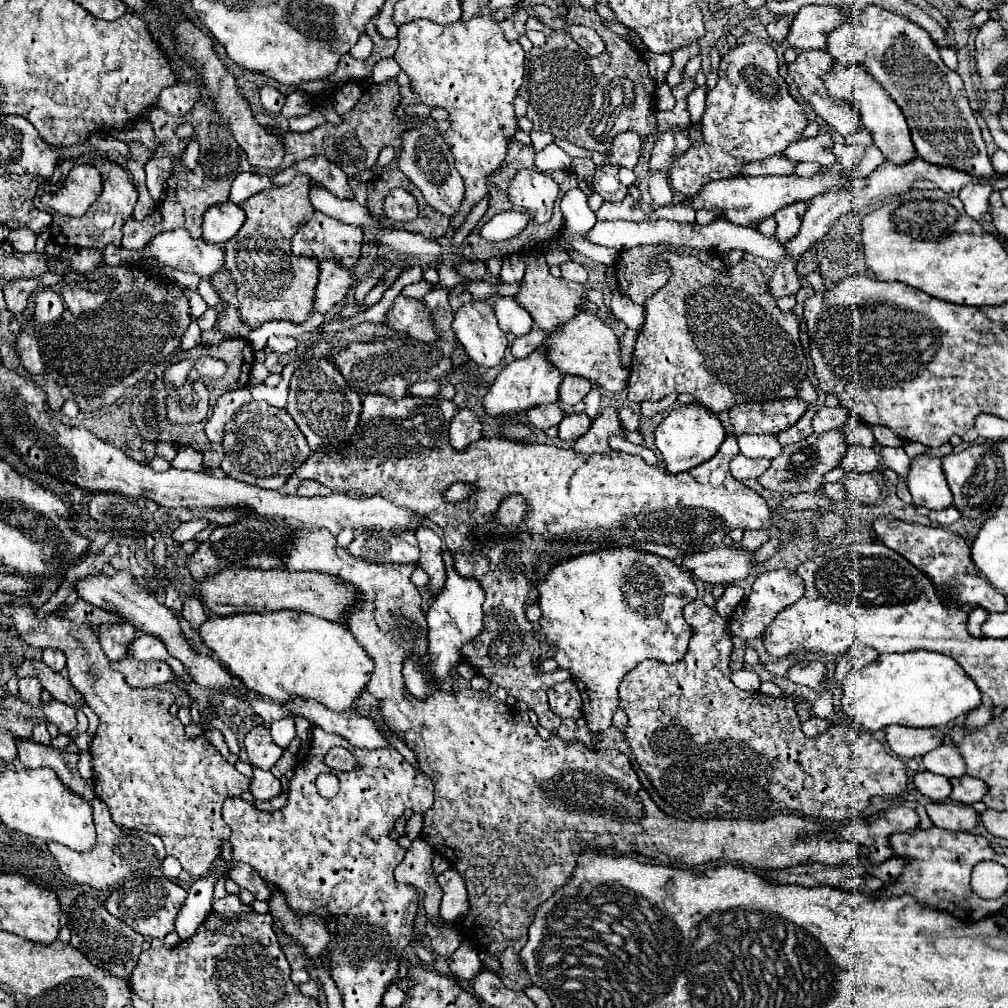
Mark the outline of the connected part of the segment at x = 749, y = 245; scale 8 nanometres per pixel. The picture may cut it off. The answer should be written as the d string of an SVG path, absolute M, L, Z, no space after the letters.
M716 218L712 224L698 226L698 224L680 224L672 220L656 220L656 222L626 222L626 220L612 220L612 222L596 222L584 238L598 246L608 246L616 250L628 250L634 246L672 246L672 248L688 248L698 252L730 252L730 250L742 250L748 256L772 260L778 264L782 256L786 256L786 246L776 236L764 236L758 228L750 226L738 226L728 220Z

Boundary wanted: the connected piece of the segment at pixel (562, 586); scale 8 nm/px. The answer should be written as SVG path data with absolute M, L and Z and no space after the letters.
M598 548L598 552L588 552L586 556L562 560L562 564L556 564L536 588L544 612L540 618L542 630L550 644L558 646L554 654L558 668L570 670L578 690L584 692L584 718L592 734L606 732L612 726L612 714L618 708L618 684L632 668L648 658L672 664L686 656L694 628L684 622L682 608L694 600L696 586L692 574L686 574L686 568L672 560L634 548Z

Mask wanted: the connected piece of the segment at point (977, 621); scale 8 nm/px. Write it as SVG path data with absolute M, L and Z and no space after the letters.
M976 608L976 610L972 610L972 614L968 616L968 632L972 634L972 636L982 636L982 624L986 622L986 616L988 616L990 612L986 612L984 608Z

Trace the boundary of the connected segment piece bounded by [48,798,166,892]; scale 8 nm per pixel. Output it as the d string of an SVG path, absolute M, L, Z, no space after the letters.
M98 798L92 800L92 810L94 810L94 824L96 824L96 832L98 832L98 840L96 840L96 846L92 852L80 854L80 852L74 852L74 850L58 844L58 842L48 842L50 854L56 858L58 868L66 876L74 878L80 884L92 886L94 890L110 892L110 890L116 890L116 884L120 878L130 878L132 874L140 872L142 866L146 866L146 876L154 876L156 872L160 872L162 862L166 858L164 844L162 844L160 836L116 826L110 818L108 806Z

